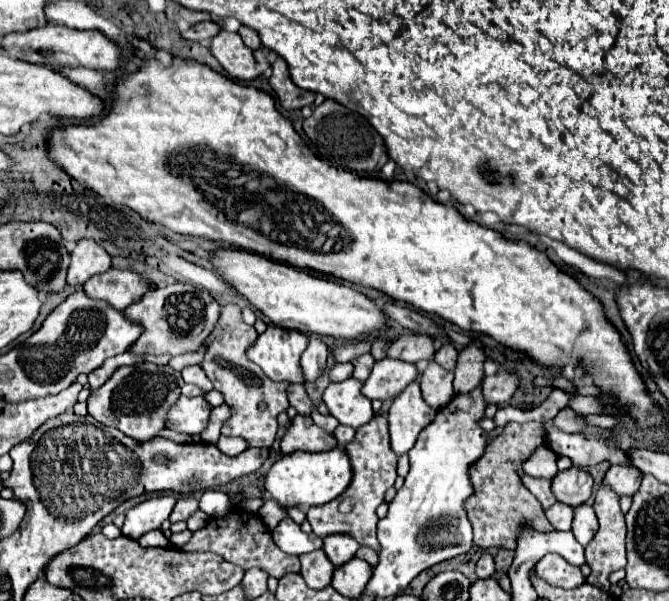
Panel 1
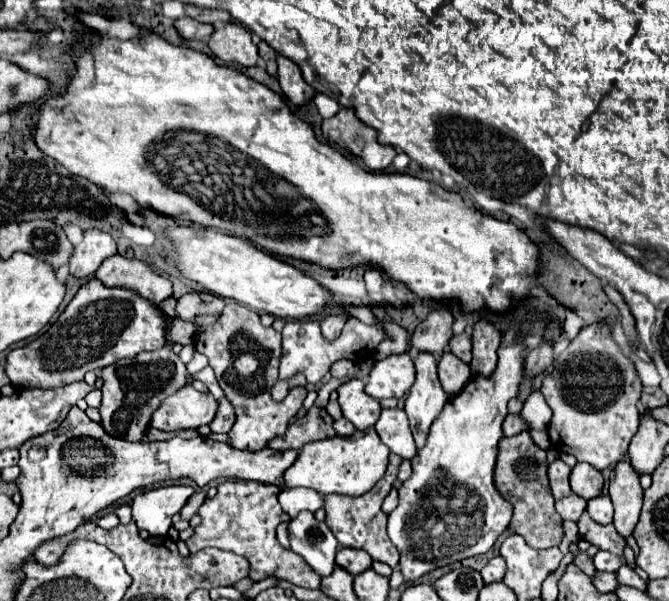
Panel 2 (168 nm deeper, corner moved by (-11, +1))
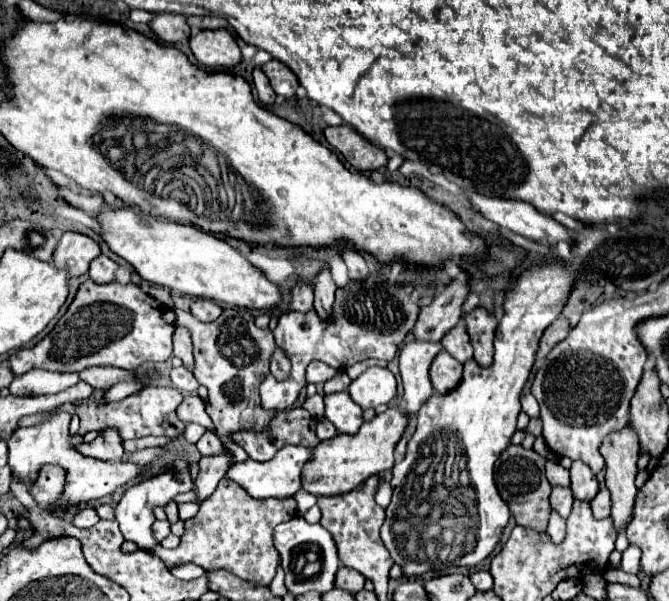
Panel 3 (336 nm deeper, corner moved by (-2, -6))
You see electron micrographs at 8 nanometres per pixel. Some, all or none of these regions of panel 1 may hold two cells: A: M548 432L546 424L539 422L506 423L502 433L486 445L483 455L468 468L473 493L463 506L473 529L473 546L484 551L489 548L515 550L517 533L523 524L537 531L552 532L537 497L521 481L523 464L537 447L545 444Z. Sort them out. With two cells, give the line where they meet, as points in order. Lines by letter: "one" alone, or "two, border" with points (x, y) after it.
A: one

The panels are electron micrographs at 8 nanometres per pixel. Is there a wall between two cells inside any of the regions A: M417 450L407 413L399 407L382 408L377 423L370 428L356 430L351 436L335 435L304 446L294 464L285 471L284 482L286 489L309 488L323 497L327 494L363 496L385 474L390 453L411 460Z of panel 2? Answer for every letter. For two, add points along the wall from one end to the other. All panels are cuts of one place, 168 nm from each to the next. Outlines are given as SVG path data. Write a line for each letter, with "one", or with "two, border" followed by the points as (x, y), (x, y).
A: two, border (374, 425), (378, 437), (390, 452)

